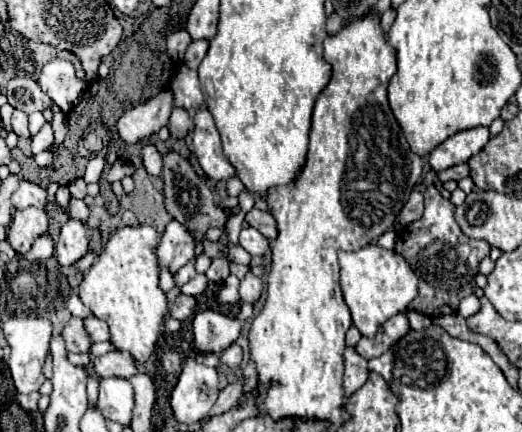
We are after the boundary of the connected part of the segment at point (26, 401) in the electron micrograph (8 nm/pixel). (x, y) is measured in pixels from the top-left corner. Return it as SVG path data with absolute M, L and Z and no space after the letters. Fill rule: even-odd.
M32 392L32 394L18 394L16 400L18 404L28 410L28 412L36 412L38 410L38 398L40 398L40 392Z

